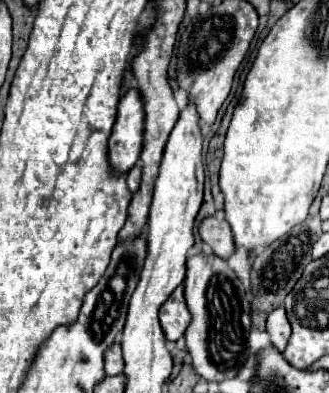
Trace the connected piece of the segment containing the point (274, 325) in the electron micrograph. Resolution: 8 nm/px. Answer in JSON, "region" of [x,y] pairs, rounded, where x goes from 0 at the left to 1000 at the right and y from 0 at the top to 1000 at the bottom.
{"region":[[[848,781],[836,786],[818,812],[812,812],[812,847],[818,847],[818,863],[824,863],[824,878],[842,888],[842,893],[866,893],[872,883],[872,863],[884,858],[884,827],[872,817],[872,802],[866,802],[866,786]]]}

